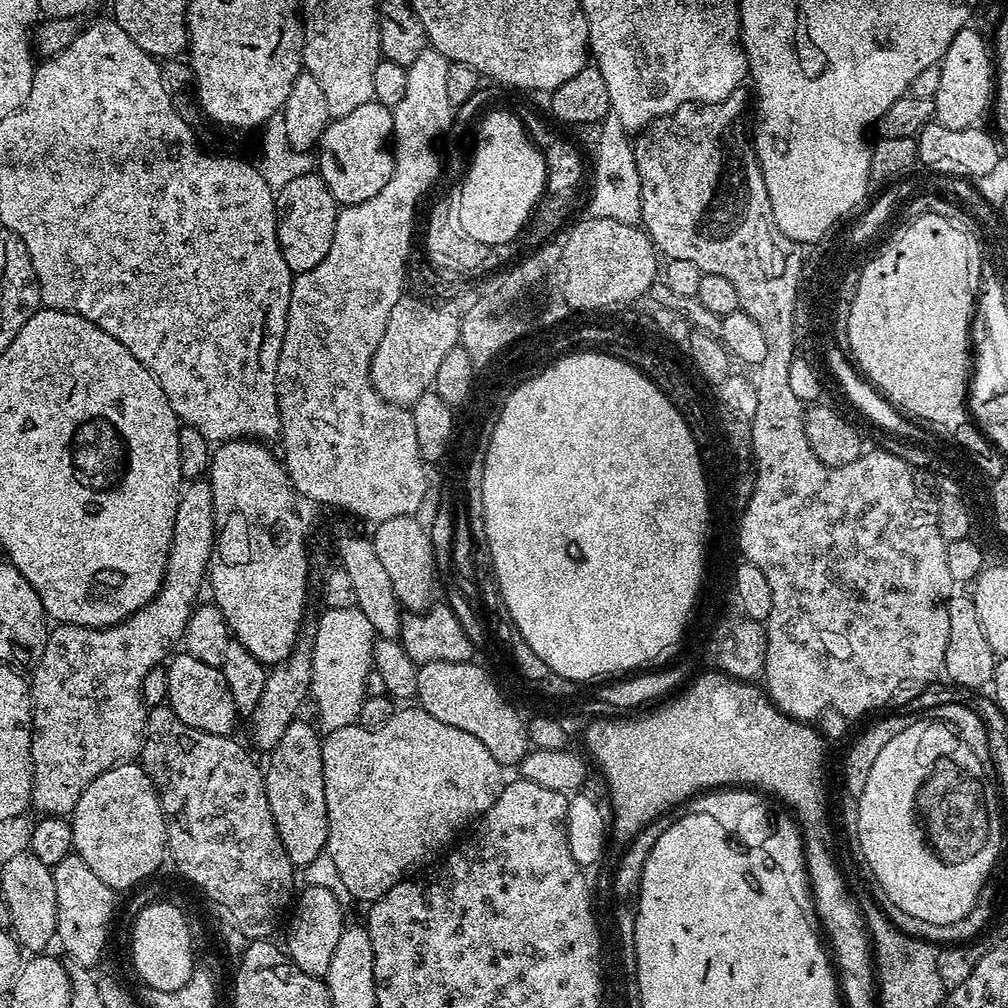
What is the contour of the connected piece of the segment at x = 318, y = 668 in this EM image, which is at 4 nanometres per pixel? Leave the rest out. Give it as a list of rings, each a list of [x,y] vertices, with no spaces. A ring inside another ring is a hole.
[[[358,607],[346,610],[324,608],[316,624],[312,640],[312,690],[321,729],[333,732],[347,724],[357,723],[360,707],[364,705],[366,674],[373,671],[374,633],[366,614]]]

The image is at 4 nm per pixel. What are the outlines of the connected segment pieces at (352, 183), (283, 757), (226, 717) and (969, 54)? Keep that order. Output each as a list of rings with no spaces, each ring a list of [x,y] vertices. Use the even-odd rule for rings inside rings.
[[[374,99],[358,106],[358,110],[329,123],[318,145],[318,171],[337,205],[366,202],[366,198],[374,198],[374,194],[378,194],[378,190],[382,190],[382,186],[390,182],[394,163],[391,140],[392,109],[382,106]]]
[[[303,718],[292,720],[290,726],[286,726],[286,734],[282,734],[278,746],[271,749],[269,756],[272,757],[264,772],[268,809],[293,866],[314,862],[328,847],[328,811],[320,745],[322,736],[313,728]]]
[[[187,654],[179,655],[173,655],[166,664],[168,670],[167,707],[172,708],[174,714],[178,714],[178,718],[182,718],[182,722],[186,722],[186,726],[194,726],[206,734],[229,735],[233,731],[231,728],[236,724],[238,709],[234,698],[230,694],[230,686],[226,682],[223,671],[214,666],[206,666],[206,662],[198,662],[198,658],[193,656]]]
[[[965,26],[958,34],[954,34],[954,42],[946,50],[943,60],[940,61],[941,80],[938,82],[938,94],[935,96],[936,114],[935,123],[946,126],[950,130],[974,128],[981,123],[987,108],[994,104],[994,56],[990,51],[990,44],[983,40],[972,26]]]

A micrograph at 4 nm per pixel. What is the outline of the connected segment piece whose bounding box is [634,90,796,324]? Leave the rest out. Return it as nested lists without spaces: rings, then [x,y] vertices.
[[[737,90],[729,94],[729,96],[724,99],[722,102],[718,102],[717,104],[684,104],[678,110],[674,110],[670,114],[666,114],[665,116],[660,116],[658,119],[652,121],[651,124],[648,125],[647,128],[643,129],[635,137],[634,140],[634,147],[636,151],[636,164],[637,164],[637,172],[641,178],[641,214],[640,220],[642,221],[642,227],[645,232],[647,232],[648,237],[652,239],[653,244],[656,245],[657,249],[661,253],[665,252],[665,257],[668,260],[677,260],[678,258],[686,258],[690,262],[694,262],[694,266],[698,266],[704,272],[709,272],[710,274],[719,274],[722,278],[726,278],[733,286],[734,290],[738,290],[738,302],[740,303],[740,311],[745,312],[746,314],[750,314],[750,318],[754,318],[754,322],[768,322],[770,324],[770,316],[766,316],[766,314],[778,314],[778,318],[790,318],[790,302],[792,300],[784,300],[784,298],[792,298],[792,295],[795,291],[795,284],[796,284],[796,276],[792,276],[792,278],[776,278],[776,276],[772,276],[772,274],[776,274],[776,272],[772,272],[774,268],[772,268],[772,248],[770,248],[770,240],[772,240],[772,224],[771,224],[771,217],[769,216],[769,209],[771,207],[772,199],[770,198],[770,194],[766,190],[766,182],[762,178],[762,172],[760,170],[760,163],[756,160],[756,149],[752,146],[752,141],[750,139],[749,133],[746,131],[746,124],[744,128],[744,96],[743,91]]]

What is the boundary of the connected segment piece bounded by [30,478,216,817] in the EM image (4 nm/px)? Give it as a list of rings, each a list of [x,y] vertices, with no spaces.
[[[201,478],[183,485],[178,502],[178,514],[174,514],[174,534],[170,542],[168,551],[168,561],[164,567],[164,580],[160,584],[160,589],[154,594],[146,606],[142,606],[134,614],[130,614],[124,620],[119,620],[116,624],[111,624],[109,628],[87,628],[77,624],[56,624],[48,633],[46,650],[42,658],[34,666],[36,672],[30,676],[30,691],[32,694],[32,802],[31,807],[37,808],[44,816],[67,817],[76,809],[78,798],[98,774],[106,774],[116,764],[129,763],[133,758],[139,757],[140,748],[144,745],[144,729],[148,723],[148,708],[142,698],[142,678],[157,666],[163,665],[169,659],[172,647],[179,645],[184,638],[186,622],[190,618],[193,608],[197,607],[198,599],[196,595],[200,592],[200,587],[205,587],[208,574],[208,563],[212,561],[212,554],[216,546],[216,523],[212,520],[212,486],[207,479]]]

